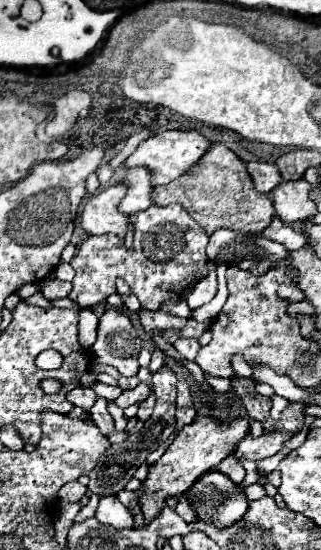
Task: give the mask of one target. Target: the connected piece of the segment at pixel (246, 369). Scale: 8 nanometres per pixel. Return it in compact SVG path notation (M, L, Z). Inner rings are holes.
M235 354L232 357L232 367L238 377L249 378L252 375L251 367L239 354Z

